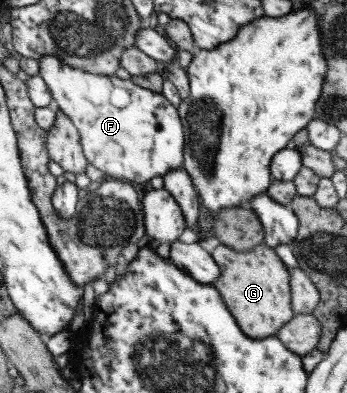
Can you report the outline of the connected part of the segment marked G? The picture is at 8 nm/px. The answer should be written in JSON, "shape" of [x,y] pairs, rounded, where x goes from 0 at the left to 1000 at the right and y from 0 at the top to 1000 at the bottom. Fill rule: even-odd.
{"shape":[[[758,618],[695,641],[634,621],[608,636],[605,649],[628,682],[625,712],[608,725],[625,733],[648,784],[660,784],[695,845],[723,863],[790,855],[810,827],[847,802],[827,679],[793,649],[793,639]]]}

